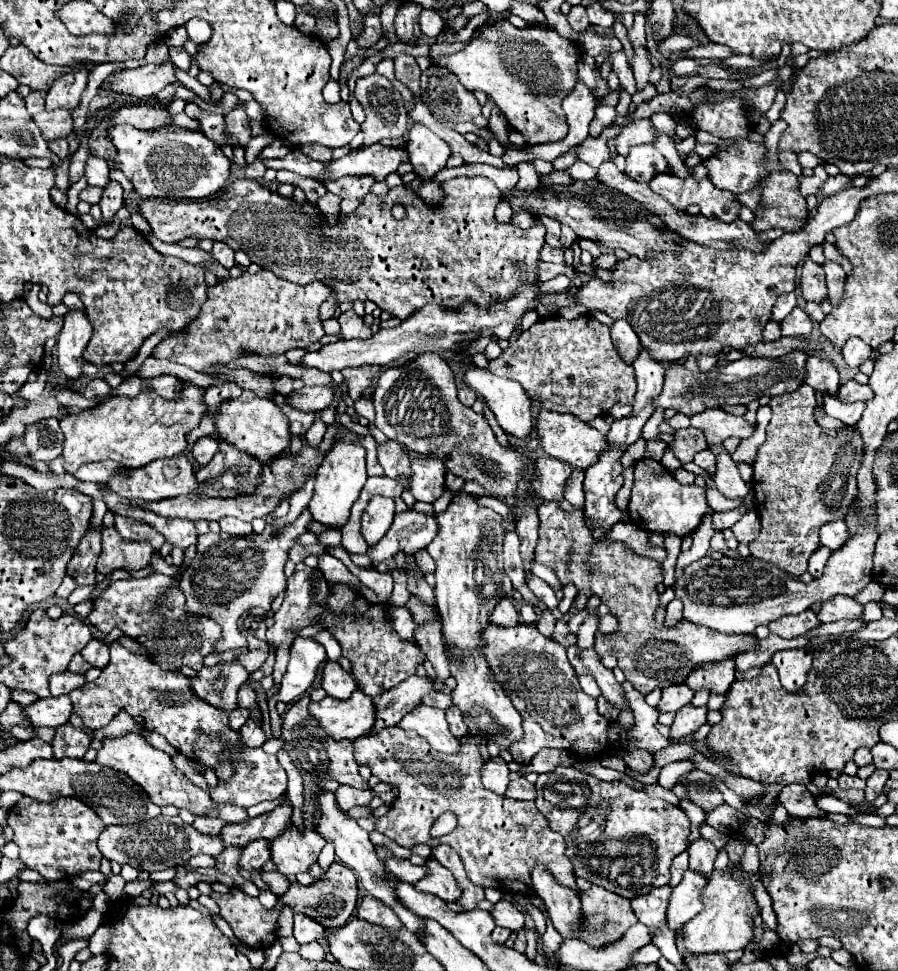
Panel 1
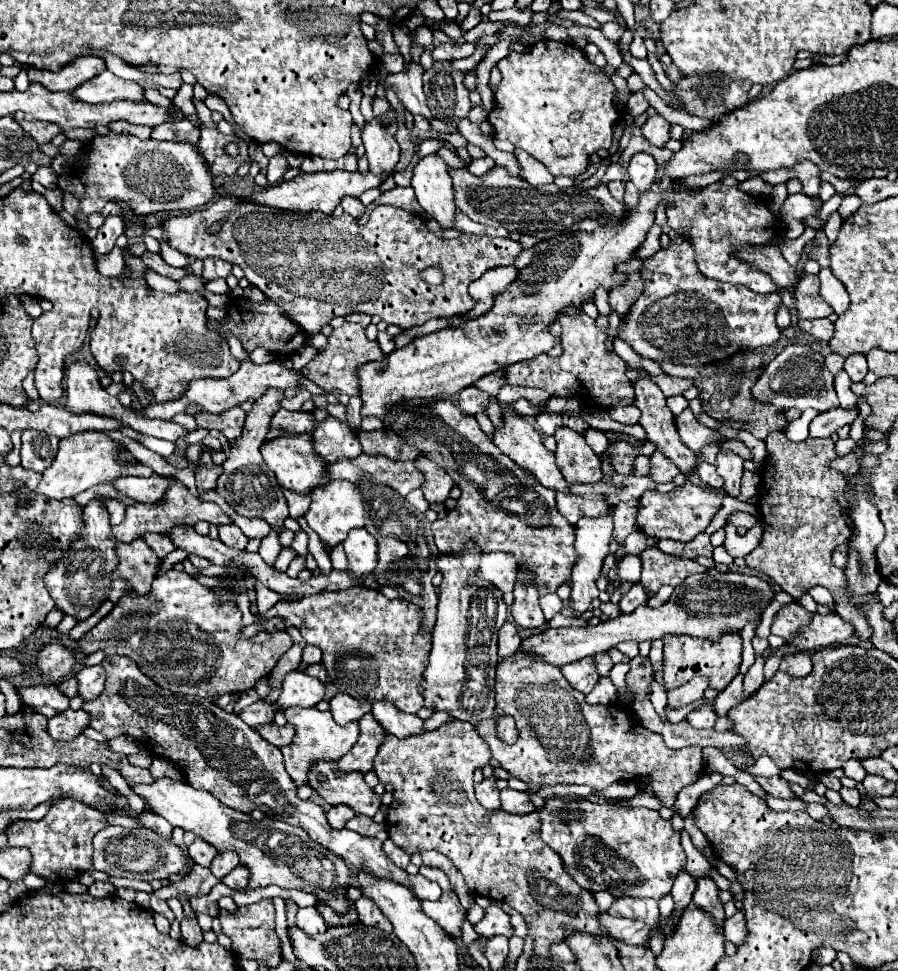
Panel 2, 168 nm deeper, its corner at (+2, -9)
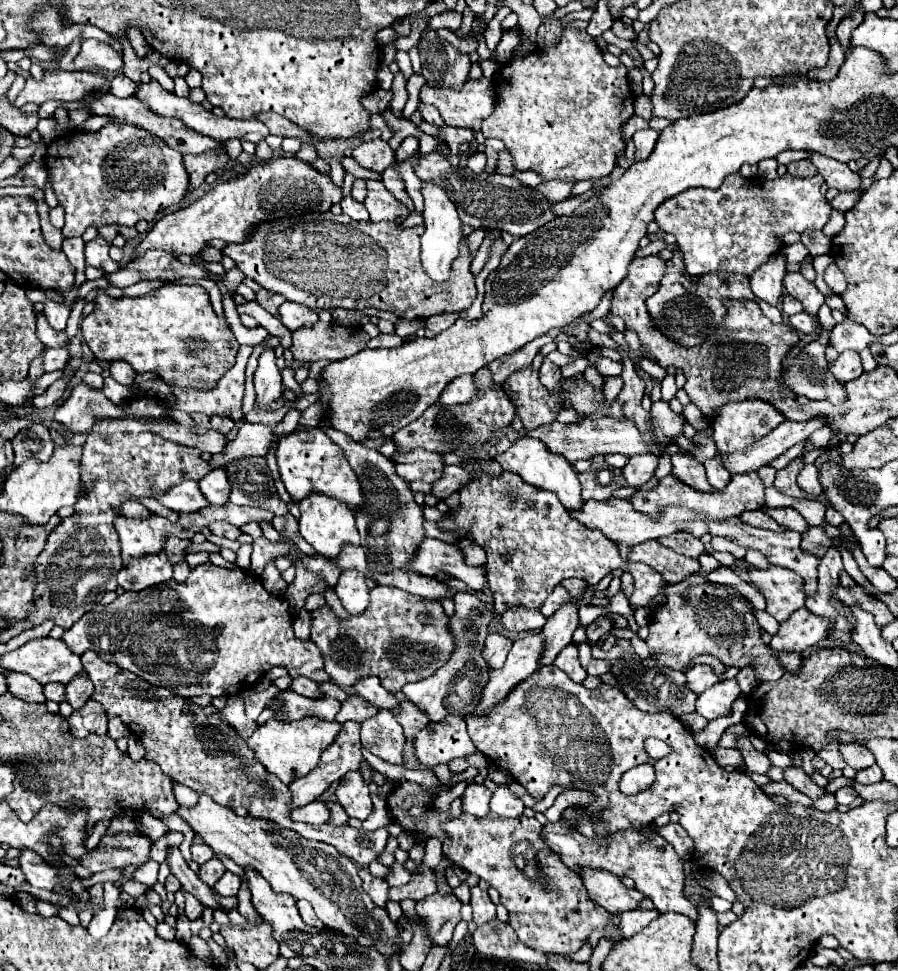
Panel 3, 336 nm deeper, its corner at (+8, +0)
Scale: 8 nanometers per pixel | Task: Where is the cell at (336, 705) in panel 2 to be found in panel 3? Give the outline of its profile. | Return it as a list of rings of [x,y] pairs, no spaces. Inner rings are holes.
[[[350,695],[344,703],[342,703],[342,709],[338,711],[336,715],[336,721],[338,723],[346,723],[346,721],[356,721],[356,723],[362,723],[364,719],[376,715],[378,709],[372,707],[368,701],[360,699],[358,695]]]

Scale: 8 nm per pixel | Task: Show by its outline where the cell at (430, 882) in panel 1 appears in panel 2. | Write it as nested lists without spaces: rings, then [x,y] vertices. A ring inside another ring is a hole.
[[[444,892],[436,902],[422,902],[422,910],[434,918],[450,936],[460,936],[460,926],[466,910],[460,906],[454,892]]]

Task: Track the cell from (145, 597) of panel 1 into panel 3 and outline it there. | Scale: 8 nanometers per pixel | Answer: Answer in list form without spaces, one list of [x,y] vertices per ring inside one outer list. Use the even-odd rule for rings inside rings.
[[[212,563],[192,569],[186,583],[170,581],[152,591],[144,589],[140,593],[124,593],[110,605],[84,613],[84,617],[62,635],[62,639],[76,655],[96,651],[96,655],[100,655],[106,663],[116,663],[146,683],[166,687],[180,697],[228,697],[242,693],[272,667],[284,667],[290,677],[308,677],[316,683],[332,681],[324,671],[324,659],[314,641],[296,639],[288,599],[284,603],[284,597],[280,599],[268,593],[256,573],[250,575],[240,569],[220,569]]]

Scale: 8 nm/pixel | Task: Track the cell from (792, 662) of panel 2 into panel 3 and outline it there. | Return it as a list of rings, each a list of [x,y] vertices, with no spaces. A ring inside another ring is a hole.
[[[704,583],[690,585],[686,591],[668,595],[666,603],[650,613],[650,637],[646,639],[650,649],[662,649],[660,663],[666,667],[684,671],[692,657],[710,653],[718,657],[726,667],[754,667],[758,681],[778,681],[784,675],[784,667],[774,657],[774,649],[760,639],[760,625],[754,617],[752,603],[736,593],[726,591],[722,585]],[[688,599],[688,603],[684,603]],[[728,637],[728,639],[716,639]]]

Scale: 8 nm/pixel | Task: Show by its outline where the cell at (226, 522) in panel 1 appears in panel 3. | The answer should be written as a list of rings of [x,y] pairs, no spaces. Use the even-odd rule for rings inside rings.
[[[214,521],[208,525],[208,529],[214,533],[214,535],[220,535],[220,537],[226,537],[226,539],[238,539],[240,535],[240,529],[226,523],[226,521]]]

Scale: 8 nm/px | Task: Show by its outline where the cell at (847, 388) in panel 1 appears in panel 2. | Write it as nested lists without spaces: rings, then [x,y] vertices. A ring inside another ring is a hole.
[[[842,406],[834,408],[834,412],[822,412],[810,422],[810,436],[828,438],[840,426],[852,424],[856,416],[858,416],[858,408],[842,408]]]

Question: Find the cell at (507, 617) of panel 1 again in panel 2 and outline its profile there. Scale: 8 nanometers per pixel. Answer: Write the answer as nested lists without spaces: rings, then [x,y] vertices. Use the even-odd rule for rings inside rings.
[[[506,622],[500,632],[498,632],[498,656],[504,658],[504,656],[512,656],[514,652],[518,652],[520,648],[520,634],[518,634],[518,628],[516,624],[512,622]]]

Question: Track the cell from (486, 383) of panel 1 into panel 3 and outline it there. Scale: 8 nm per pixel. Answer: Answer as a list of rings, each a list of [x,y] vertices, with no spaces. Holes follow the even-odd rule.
[[[522,435],[520,439],[516,439],[512,443],[512,447],[498,455],[496,461],[506,469],[506,471],[512,471],[516,475],[520,475],[526,483],[532,483],[534,487],[540,487],[544,491],[552,491],[558,495],[558,499],[562,501],[562,505],[568,509],[568,511],[580,511],[580,507],[584,505],[584,499],[580,497],[580,481],[578,481],[578,475],[576,471],[572,469],[572,465],[562,457],[562,455],[554,455],[550,453],[542,441],[538,439],[532,439],[528,435]]]

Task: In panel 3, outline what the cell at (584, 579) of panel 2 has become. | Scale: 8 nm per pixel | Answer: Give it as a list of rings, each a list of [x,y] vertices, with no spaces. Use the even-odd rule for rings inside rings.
[[[576,599],[570,603],[562,605],[552,617],[548,617],[542,635],[544,635],[544,655],[540,657],[538,667],[552,665],[556,655],[572,643],[572,633],[578,627],[578,609],[576,609]]]

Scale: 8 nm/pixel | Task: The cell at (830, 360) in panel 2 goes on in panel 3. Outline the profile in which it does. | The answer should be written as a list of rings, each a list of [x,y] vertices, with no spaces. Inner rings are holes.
[[[844,319],[842,323],[836,323],[836,327],[830,333],[830,345],[842,353],[842,351],[856,351],[860,353],[872,343],[880,343],[876,335],[870,335],[866,327],[860,327],[860,323],[854,323],[852,319]]]

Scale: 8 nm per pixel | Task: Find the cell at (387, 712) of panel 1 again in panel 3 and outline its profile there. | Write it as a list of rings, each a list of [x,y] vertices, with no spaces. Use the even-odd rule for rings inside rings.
[[[348,721],[342,725],[340,735],[336,735],[332,747],[328,747],[328,751],[324,751],[324,755],[320,757],[320,763],[308,775],[292,779],[292,783],[288,785],[290,795],[292,795],[292,809],[304,807],[304,805],[316,801],[330,787],[332,781],[342,779],[348,771],[358,771],[362,761],[364,761],[364,757],[362,757],[362,743],[360,743],[360,723]]]

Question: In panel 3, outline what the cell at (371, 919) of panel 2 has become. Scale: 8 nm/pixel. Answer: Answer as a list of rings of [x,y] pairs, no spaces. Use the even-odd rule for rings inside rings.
[[[360,867],[360,877],[364,881],[364,891],[372,897],[372,901],[378,905],[378,907],[386,907],[386,901],[388,901],[388,883],[386,879],[378,879],[374,877],[368,867]]]

